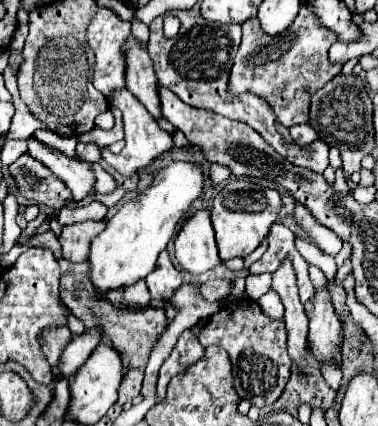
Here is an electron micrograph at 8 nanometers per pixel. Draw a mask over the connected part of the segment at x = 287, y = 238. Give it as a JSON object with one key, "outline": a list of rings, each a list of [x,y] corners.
{"outline":[[[274,222],[270,228],[270,246],[266,254],[250,266],[250,274],[262,274],[262,272],[276,272],[284,260],[290,260],[296,278],[298,278],[298,288],[300,288],[300,300],[306,302],[310,300],[310,294],[314,294],[314,286],[308,278],[308,262],[298,254],[294,246],[296,234],[284,226],[282,222]]]}

